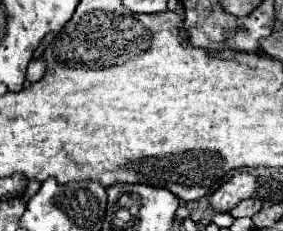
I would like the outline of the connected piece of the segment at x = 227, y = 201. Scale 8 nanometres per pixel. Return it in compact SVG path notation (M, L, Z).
M235 173L215 193L207 195L209 205L215 211L231 211L239 201L251 197L257 189L257 179L249 173Z

